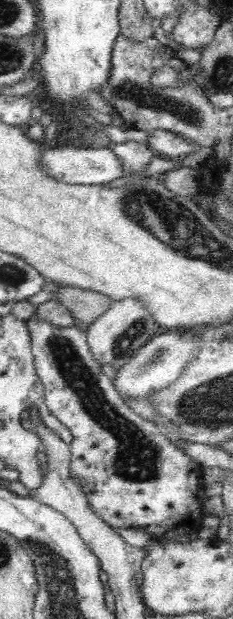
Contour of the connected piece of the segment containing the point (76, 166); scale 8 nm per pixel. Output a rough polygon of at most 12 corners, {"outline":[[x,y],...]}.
{"outline":[[47,143],[48,174],[103,186],[128,174],[111,147],[56,149]]}

